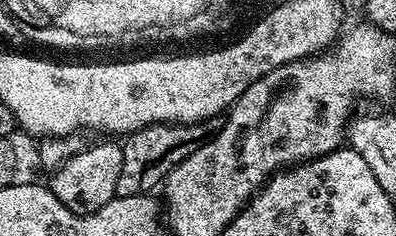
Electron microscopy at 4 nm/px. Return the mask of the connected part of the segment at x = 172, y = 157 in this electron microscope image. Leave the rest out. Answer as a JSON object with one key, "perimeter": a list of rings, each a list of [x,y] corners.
{"perimeter":[[[225,116],[210,117],[207,121],[193,121],[191,125],[149,125],[146,129],[137,129],[121,142],[122,162],[120,179],[116,179],[116,194],[120,197],[137,197],[145,194],[153,185],[161,186],[166,177],[192,151],[200,151],[220,131],[226,122]]]}

